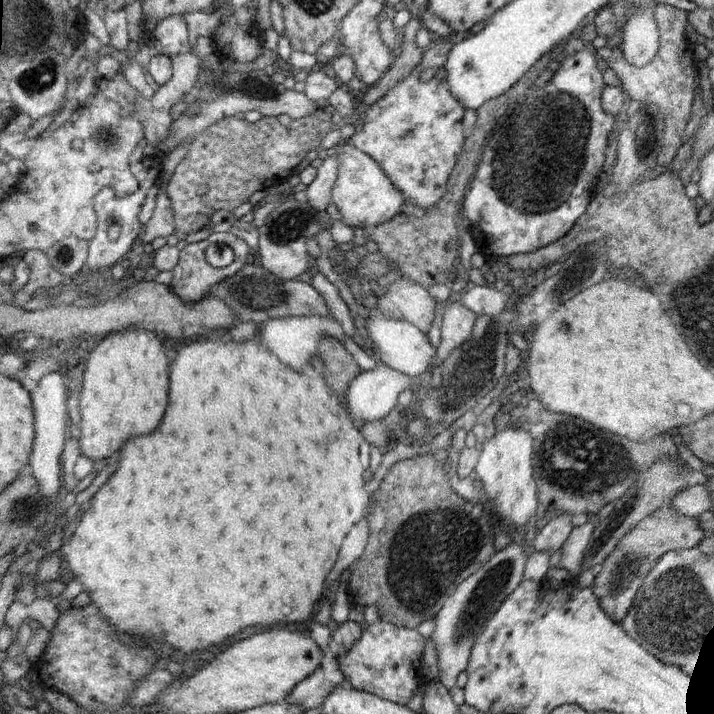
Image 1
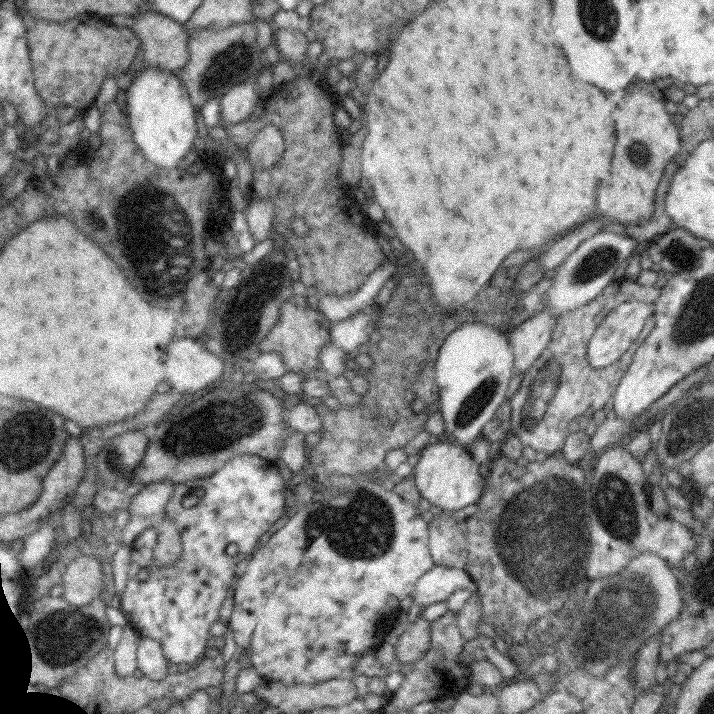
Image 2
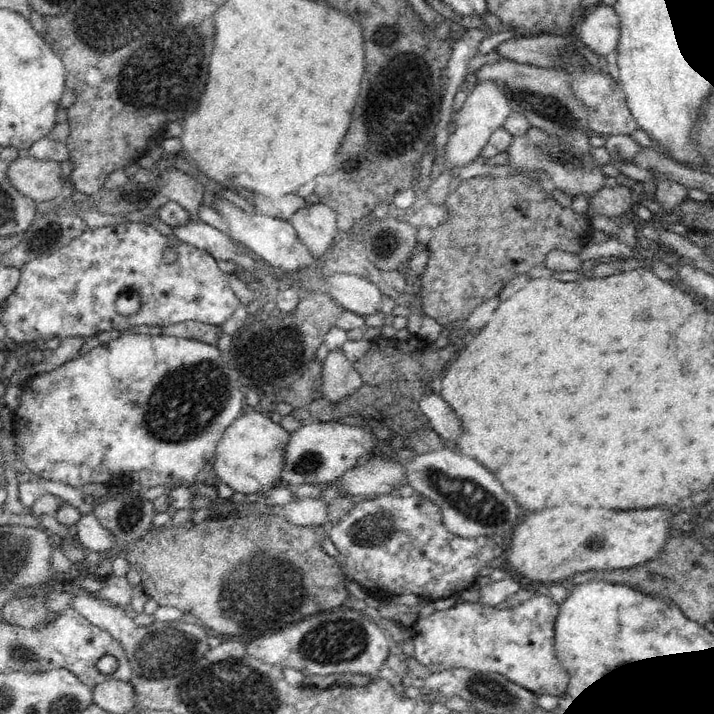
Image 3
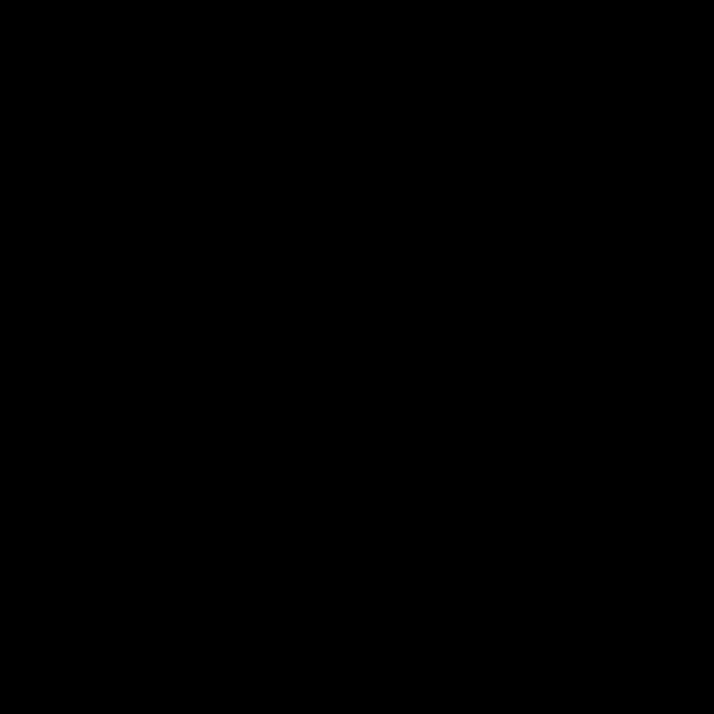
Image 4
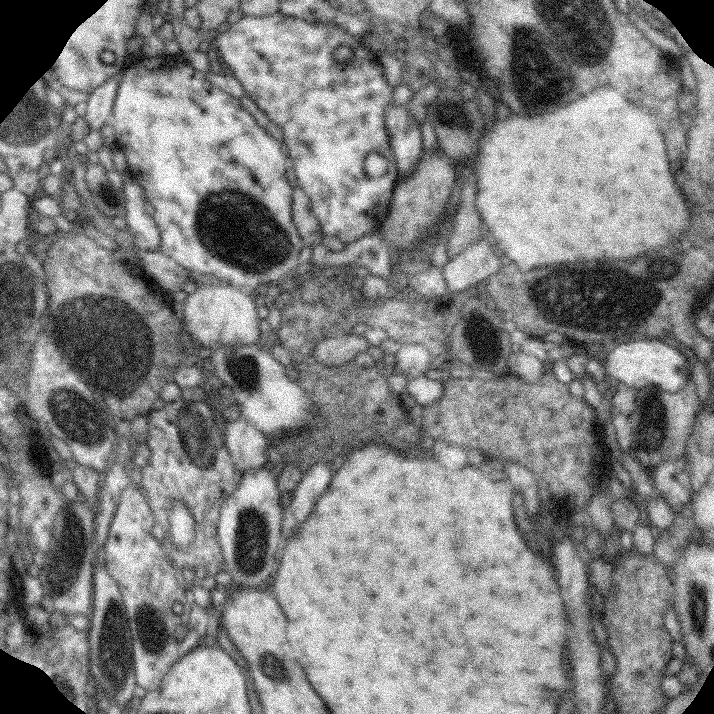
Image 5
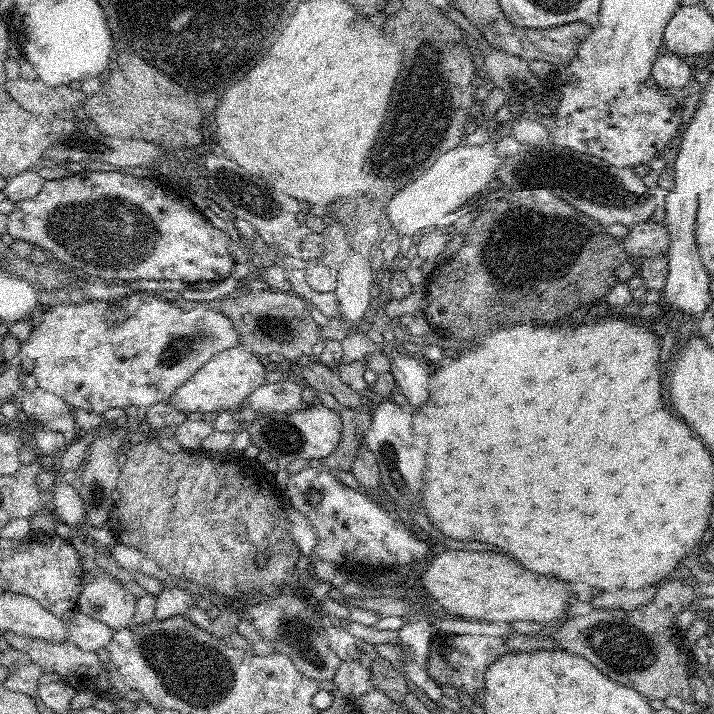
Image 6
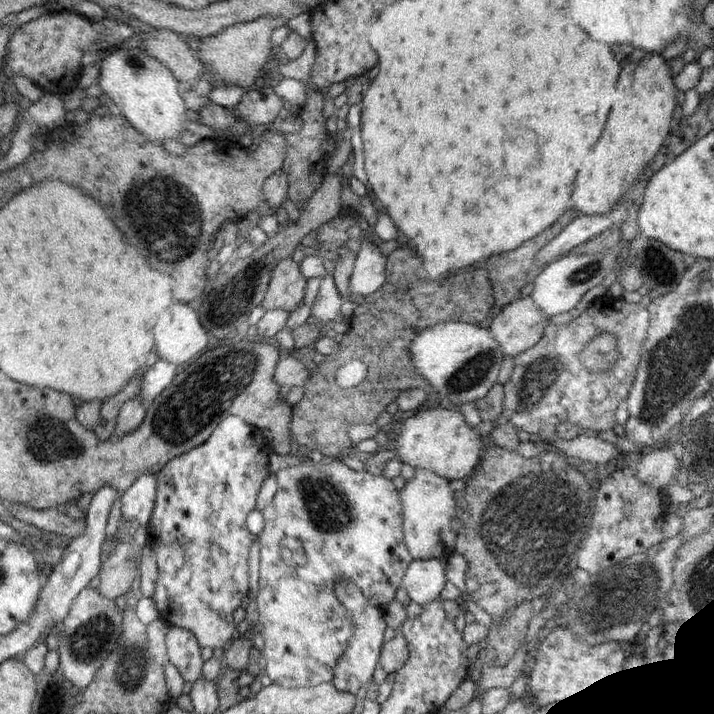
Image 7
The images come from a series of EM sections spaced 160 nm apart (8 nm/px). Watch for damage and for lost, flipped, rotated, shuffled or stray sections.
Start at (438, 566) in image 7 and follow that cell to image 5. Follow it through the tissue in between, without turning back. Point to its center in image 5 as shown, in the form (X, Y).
(138, 220)

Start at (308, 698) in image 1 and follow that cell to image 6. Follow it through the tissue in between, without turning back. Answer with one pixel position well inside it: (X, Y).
(686, 286)

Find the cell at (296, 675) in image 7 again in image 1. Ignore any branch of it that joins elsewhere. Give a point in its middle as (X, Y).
(411, 132)

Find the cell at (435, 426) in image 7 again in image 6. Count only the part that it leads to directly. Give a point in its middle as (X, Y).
(228, 378)

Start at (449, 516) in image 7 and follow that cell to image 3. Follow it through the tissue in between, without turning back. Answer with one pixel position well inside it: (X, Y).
(93, 537)

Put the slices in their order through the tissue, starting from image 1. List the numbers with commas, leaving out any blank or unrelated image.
1, 6, 3, 5, 2, 7

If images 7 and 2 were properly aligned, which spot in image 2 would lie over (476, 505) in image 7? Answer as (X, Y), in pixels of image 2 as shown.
(487, 522)

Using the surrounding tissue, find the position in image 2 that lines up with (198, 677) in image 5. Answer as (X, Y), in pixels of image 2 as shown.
(713, 222)

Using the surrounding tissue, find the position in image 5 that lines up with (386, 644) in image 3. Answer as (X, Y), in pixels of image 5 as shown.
(109, 477)

